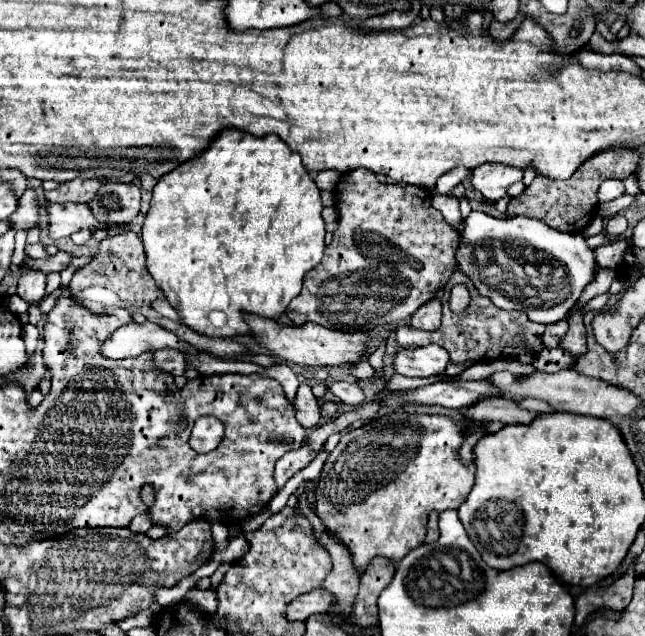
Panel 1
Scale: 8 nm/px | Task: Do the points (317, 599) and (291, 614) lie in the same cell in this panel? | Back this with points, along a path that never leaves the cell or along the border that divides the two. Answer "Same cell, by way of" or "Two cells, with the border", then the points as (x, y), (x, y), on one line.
Same cell, by way of (297, 614)

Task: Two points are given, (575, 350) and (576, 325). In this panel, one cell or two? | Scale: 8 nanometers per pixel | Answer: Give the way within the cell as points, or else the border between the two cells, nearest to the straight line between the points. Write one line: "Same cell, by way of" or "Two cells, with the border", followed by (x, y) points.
Same cell, by way of (576, 338)

